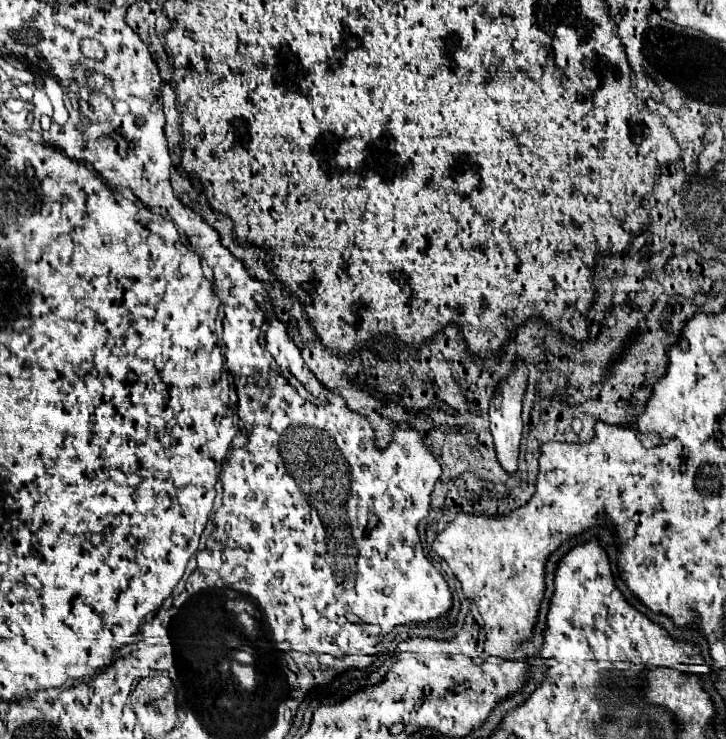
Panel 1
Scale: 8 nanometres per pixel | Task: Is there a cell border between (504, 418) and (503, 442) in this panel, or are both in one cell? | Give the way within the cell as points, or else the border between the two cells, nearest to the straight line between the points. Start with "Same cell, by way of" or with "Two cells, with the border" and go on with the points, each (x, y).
Same cell, by way of (501, 430)

